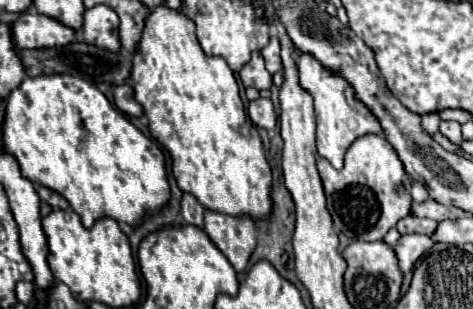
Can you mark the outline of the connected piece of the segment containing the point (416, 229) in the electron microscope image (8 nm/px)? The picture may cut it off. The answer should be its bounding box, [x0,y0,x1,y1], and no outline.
[396,214,438,235]

